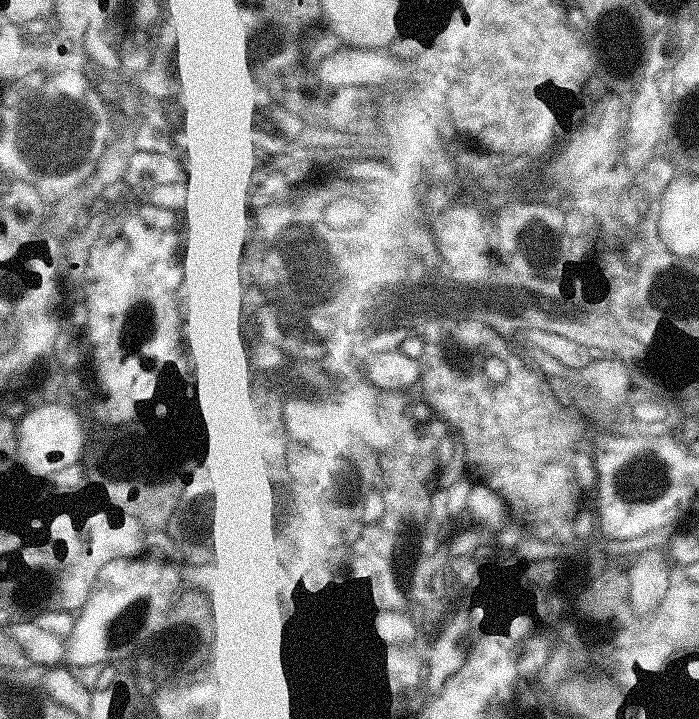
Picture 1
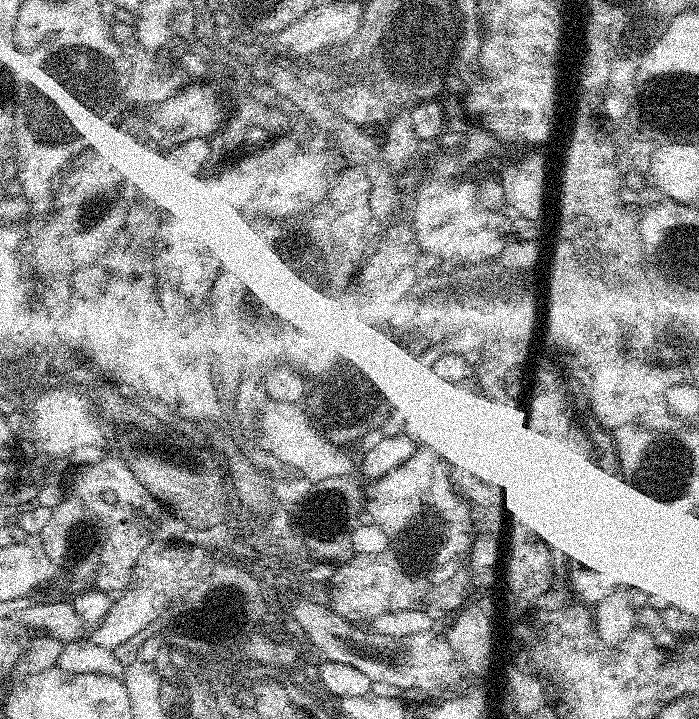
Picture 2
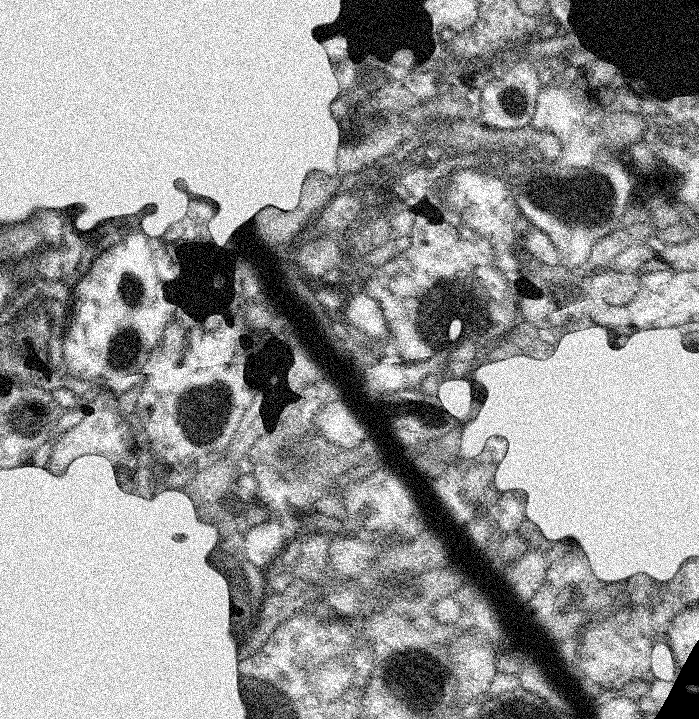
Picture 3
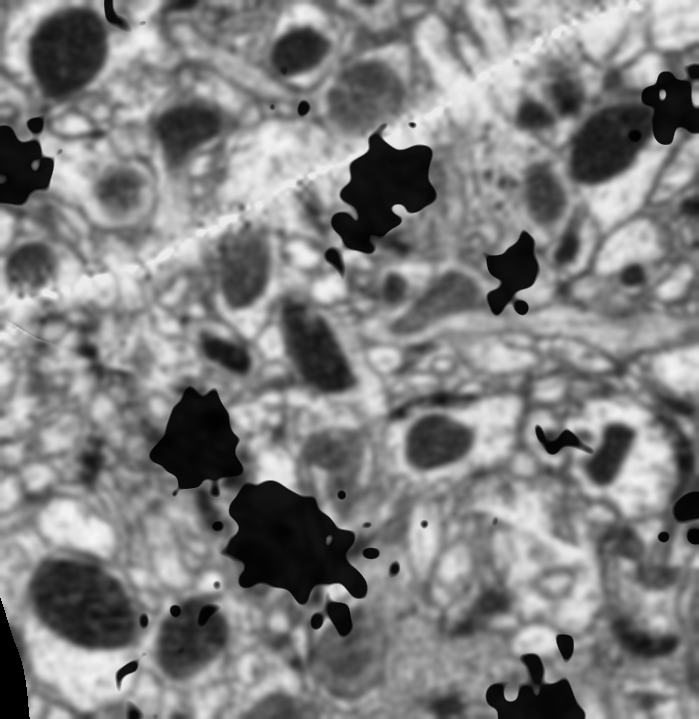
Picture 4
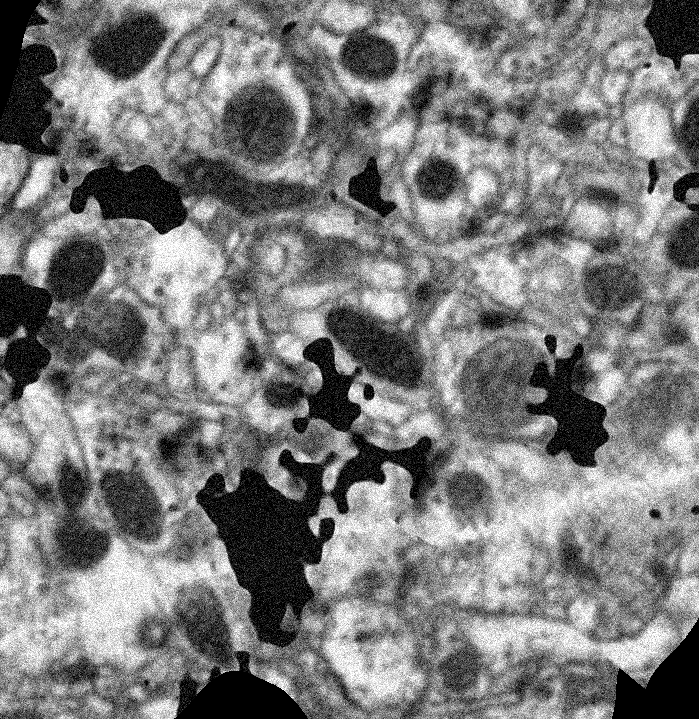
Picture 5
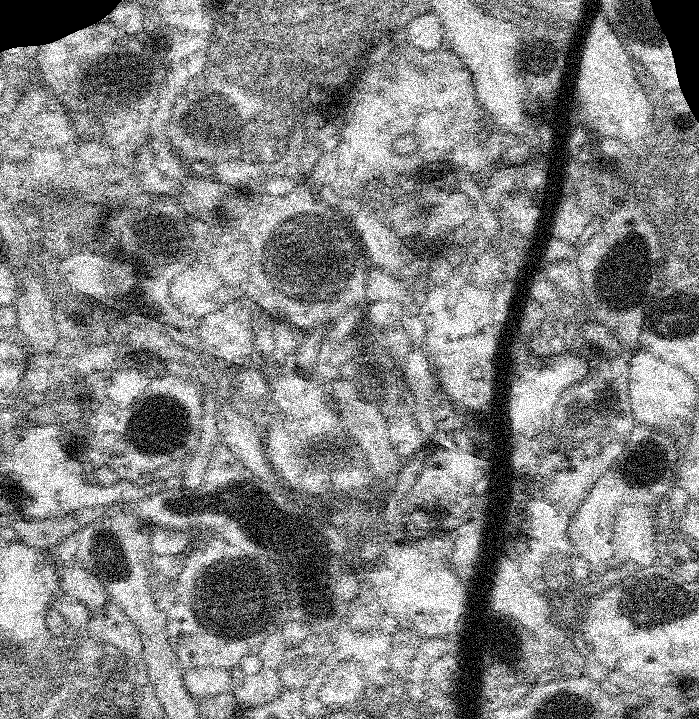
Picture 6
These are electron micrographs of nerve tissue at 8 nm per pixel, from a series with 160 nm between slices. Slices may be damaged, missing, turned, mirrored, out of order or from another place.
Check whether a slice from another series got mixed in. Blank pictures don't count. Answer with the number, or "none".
none

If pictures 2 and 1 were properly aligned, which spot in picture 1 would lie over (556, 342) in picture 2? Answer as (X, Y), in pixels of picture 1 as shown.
(547, 357)

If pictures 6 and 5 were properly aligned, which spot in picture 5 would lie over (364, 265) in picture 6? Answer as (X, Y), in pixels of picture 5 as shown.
(466, 422)

